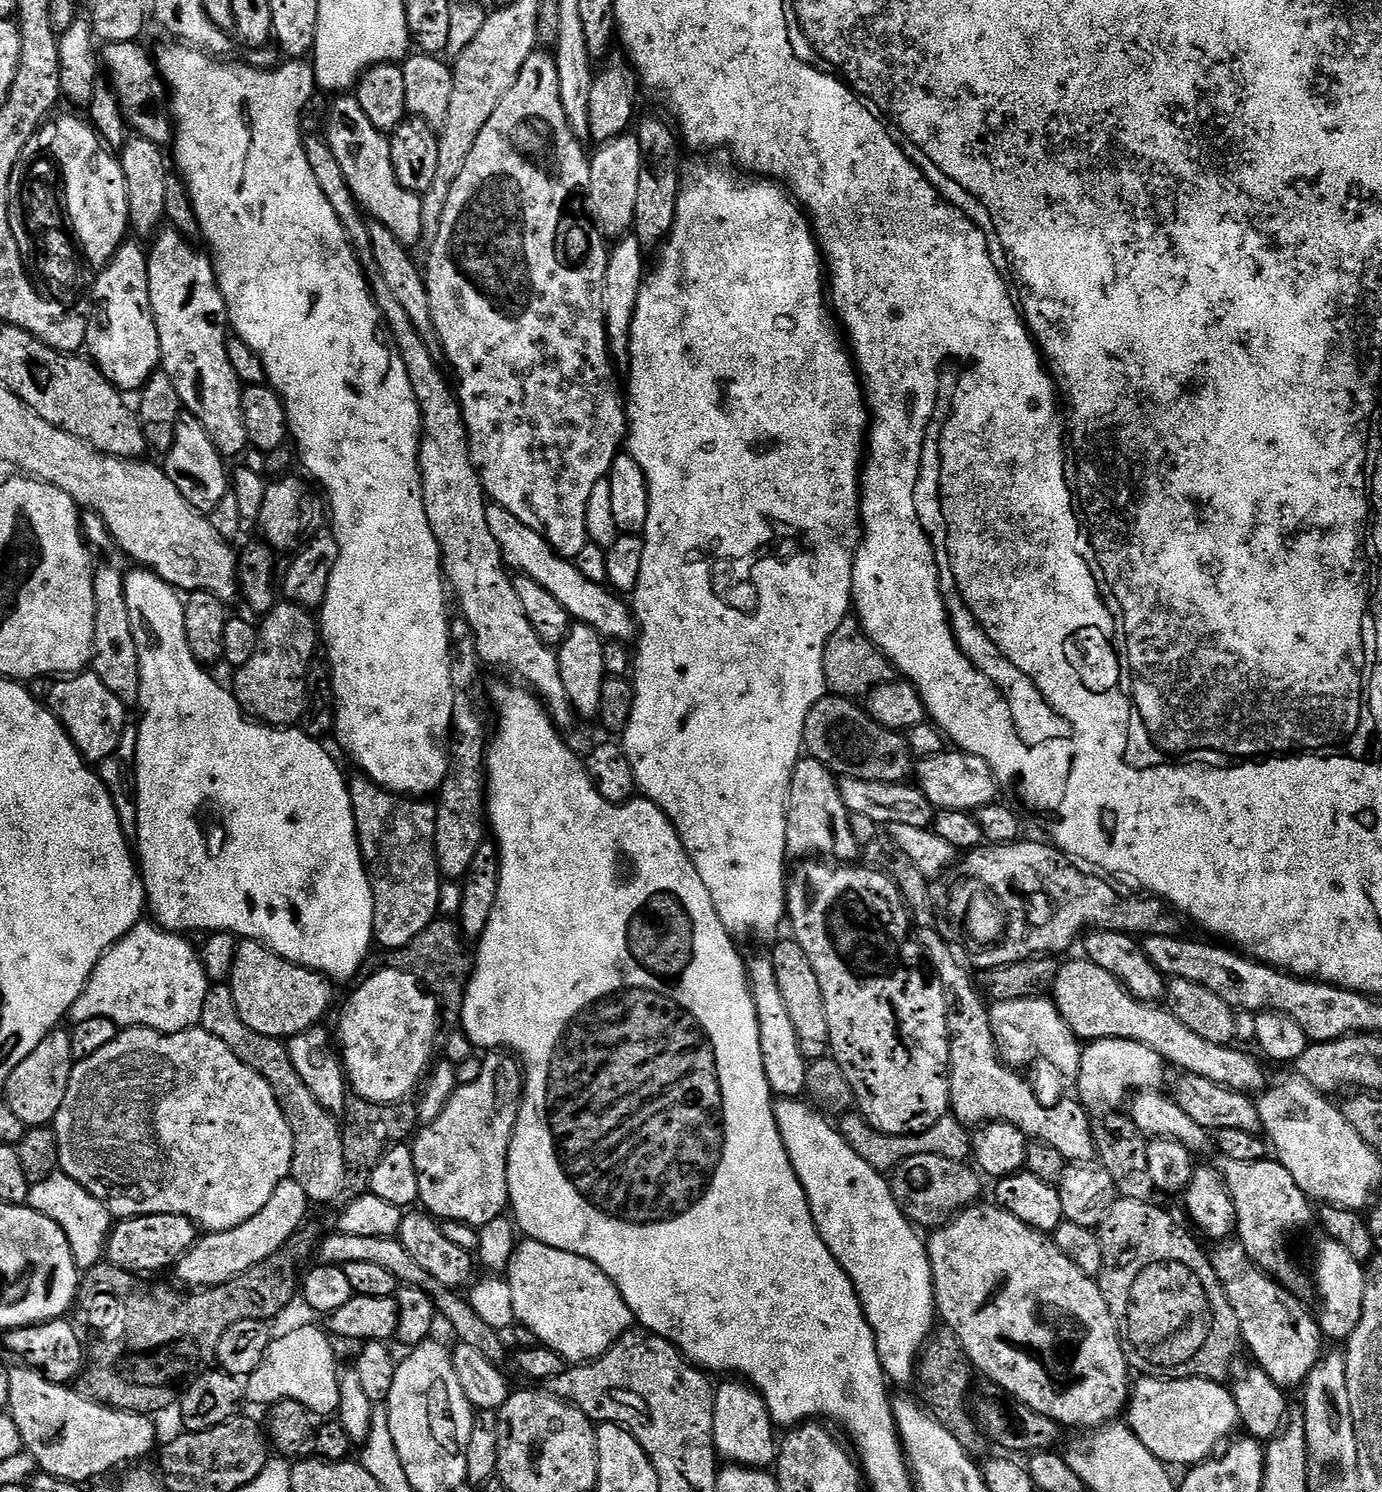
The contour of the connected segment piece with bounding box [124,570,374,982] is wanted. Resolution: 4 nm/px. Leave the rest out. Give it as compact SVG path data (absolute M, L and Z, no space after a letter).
M132 570L125 575L124 593L126 594L126 610L130 610L130 630L134 634L134 646L138 646L138 662L140 663L140 702L139 711L144 711L144 717L138 721L140 733L138 734L138 746L136 747L136 786L134 795L136 798L136 835L134 837L134 852L138 857L138 867L141 877L144 881L144 894L146 897L146 908L150 913L151 919L155 921L159 927L165 932L174 932L177 934L189 934L194 931L206 931L209 934L213 932L231 932L237 938L245 940L256 940L259 944L264 945L274 954L278 954L282 958L286 958L291 964L296 964L300 968L309 968L311 972L320 972L329 981L348 980L360 967L364 964L364 959L368 956L368 947L373 947L372 939L372 923L374 922L374 898L370 890L370 882L368 875L364 869L364 859L360 853L360 843L356 837L356 823L354 822L354 810L352 809L352 799L348 793L349 781L344 780L344 776L340 773L338 765L332 761L332 756L323 748L321 741L314 736L308 736L299 727L291 728L274 728L267 724L261 724L244 715L244 711L240 708L235 695L231 691L228 692L211 676L211 671L205 670L199 662L194 658L194 654L190 654L190 642L186 642L186 618L184 617L185 601L182 599L181 593L172 585L163 580L161 576L155 576L153 572L147 570Z

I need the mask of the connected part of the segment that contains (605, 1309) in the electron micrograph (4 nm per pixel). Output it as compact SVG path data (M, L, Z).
M531 1238L517 1243L510 1258L506 1279L510 1294L514 1297L514 1314L521 1325L529 1327L537 1335L543 1347L554 1350L569 1365L587 1364L604 1356L614 1342L633 1331L634 1317L630 1306L622 1298L618 1286L594 1262L554 1246L546 1246Z

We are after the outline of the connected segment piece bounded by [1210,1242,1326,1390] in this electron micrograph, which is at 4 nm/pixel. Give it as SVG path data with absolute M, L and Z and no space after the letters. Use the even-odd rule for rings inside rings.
M1224 1242L1220 1249L1211 1253L1210 1259L1218 1278L1222 1282L1222 1290L1226 1290L1226 1298L1230 1298L1230 1306L1234 1306L1234 1314L1238 1314L1238 1326L1242 1337L1243 1347L1253 1356L1255 1367L1260 1368L1280 1388L1299 1389L1307 1380L1310 1370L1325 1355L1326 1337L1320 1331L1320 1321L1304 1309L1301 1297L1288 1291L1275 1276L1268 1275L1259 1268L1246 1254L1246 1250L1238 1242Z

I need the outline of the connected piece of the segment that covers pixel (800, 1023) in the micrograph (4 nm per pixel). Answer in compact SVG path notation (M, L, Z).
M785 938L773 952L770 959L774 966L774 978L778 980L778 990L786 1011L790 1014L790 1023L794 1026L794 1034L798 1034L798 1042L805 1060L811 1062L829 1055L828 1039L830 1026L826 1026L826 1006L822 1002L822 986L818 986L818 974L814 974L814 966L810 966L810 958L806 958L806 950L798 946L796 941Z

